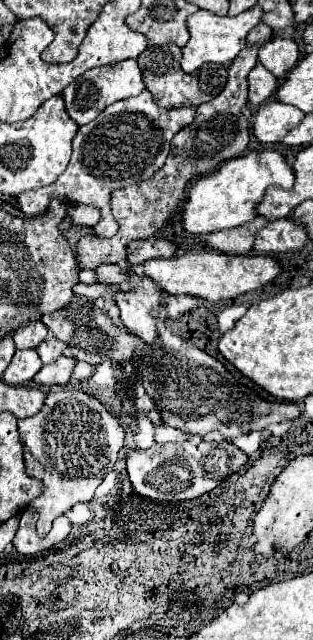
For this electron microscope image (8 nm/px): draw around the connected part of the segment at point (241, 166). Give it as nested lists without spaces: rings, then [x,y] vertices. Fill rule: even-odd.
[[[278,150],[246,152],[238,158],[222,162],[216,172],[202,176],[190,184],[182,224],[192,234],[212,234],[216,230],[236,228],[258,218],[258,204],[262,202],[270,186],[292,188],[292,184],[294,168],[286,162],[284,154],[280,154]]]

